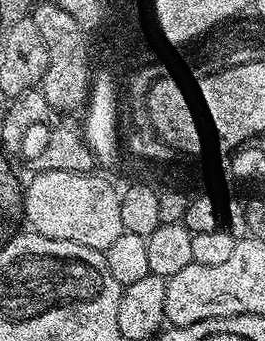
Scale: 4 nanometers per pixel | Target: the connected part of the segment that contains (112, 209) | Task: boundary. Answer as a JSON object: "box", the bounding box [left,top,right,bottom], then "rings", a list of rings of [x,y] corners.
{"box":[22,171,122,252],"rings":[[[39,171],[31,183],[27,182],[22,197],[22,210],[25,222],[31,223],[33,234],[52,237],[60,241],[76,241],[80,245],[88,245],[88,249],[106,252],[108,245],[122,235],[120,221],[120,191],[97,173],[82,174],[80,172]]]}

